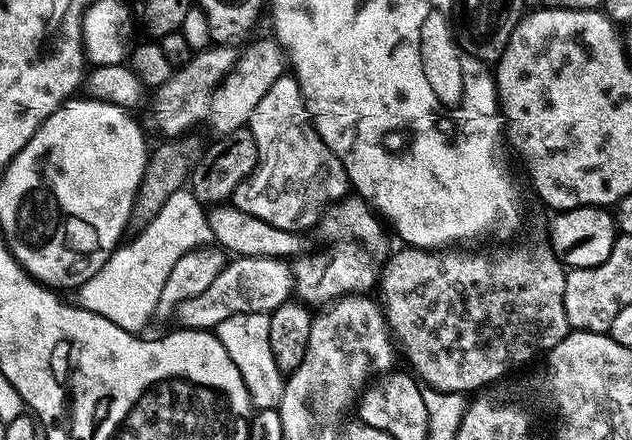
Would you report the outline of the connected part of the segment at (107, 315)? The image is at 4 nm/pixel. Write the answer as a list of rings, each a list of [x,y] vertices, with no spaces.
[[[183,188],[172,192],[168,200],[164,200],[164,208],[156,212],[156,216],[144,227],[137,231],[138,235],[125,244],[119,245],[118,249],[111,254],[110,258],[83,286],[77,287],[77,305],[88,312],[96,312],[96,316],[104,316],[104,320],[112,320],[120,328],[131,332],[142,332],[149,324],[150,318],[155,317],[154,309],[160,300],[160,292],[164,289],[164,280],[168,280],[168,272],[176,268],[176,262],[185,254],[199,248],[206,248],[214,242],[210,231],[210,220],[204,211],[203,203],[196,200],[189,189]]]

